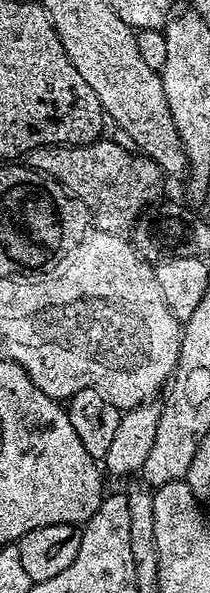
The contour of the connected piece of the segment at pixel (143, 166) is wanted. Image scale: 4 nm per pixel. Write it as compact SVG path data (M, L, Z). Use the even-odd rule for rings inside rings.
M107 137L94 143L81 143L78 147L39 147L31 152L29 165L34 171L58 181L70 195L77 196L89 209L98 230L117 235L130 232L139 215L151 204L160 202L165 180L164 168L159 168L154 158L127 147L110 143Z

